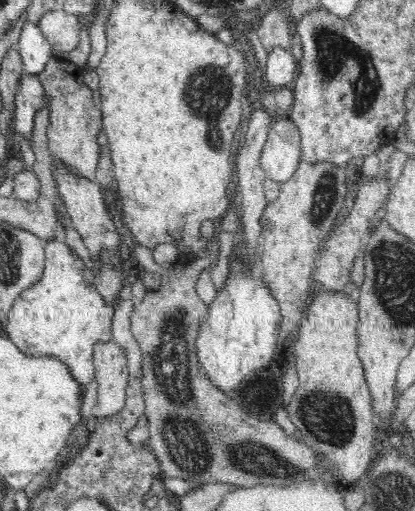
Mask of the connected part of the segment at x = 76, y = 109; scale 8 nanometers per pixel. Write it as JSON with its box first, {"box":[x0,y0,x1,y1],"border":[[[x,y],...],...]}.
{"box":[38,58,102,181],"border":[[[51,58],[38,77],[47,100],[46,140],[54,164],[64,167],[71,176],[95,181],[101,152],[98,134],[102,131],[97,93],[86,86],[83,72],[74,68],[68,60]]]}

